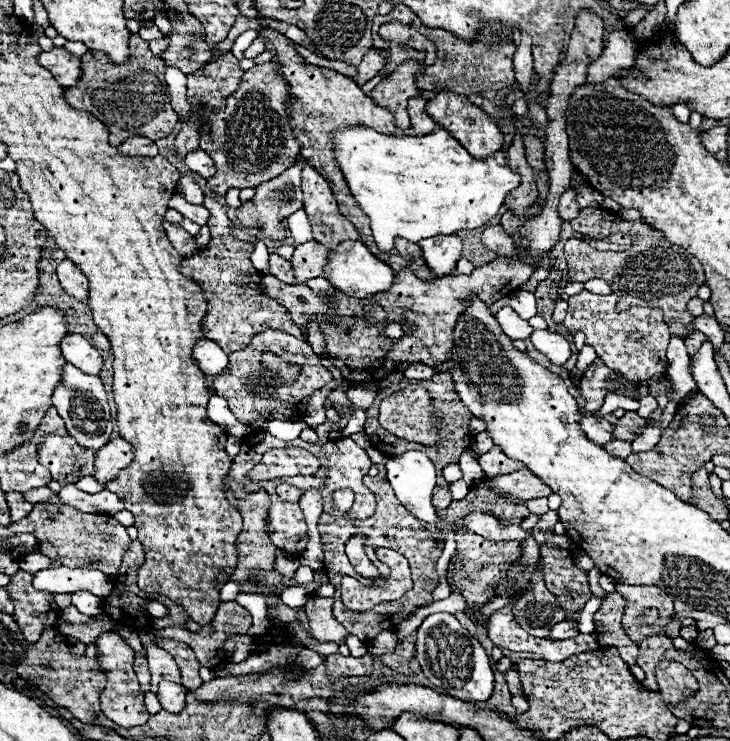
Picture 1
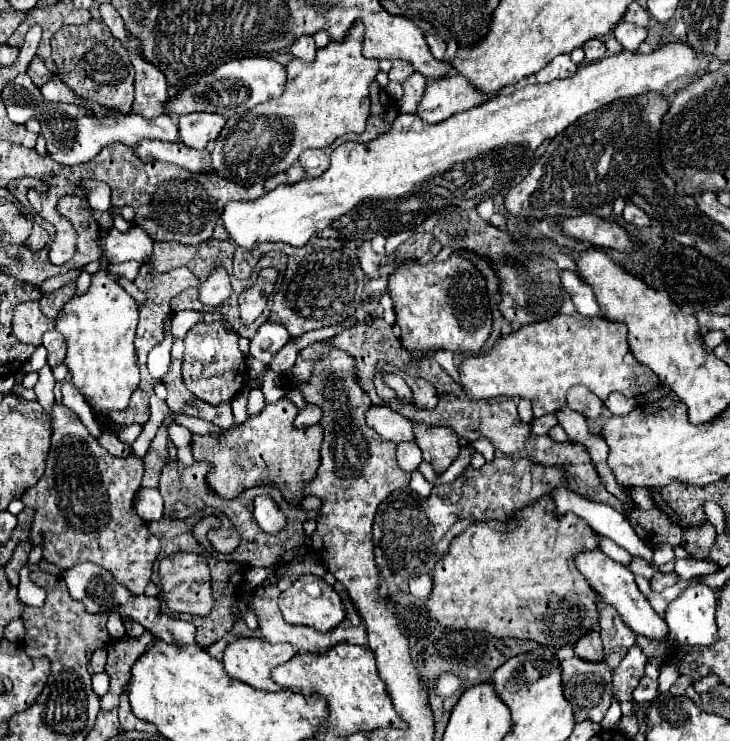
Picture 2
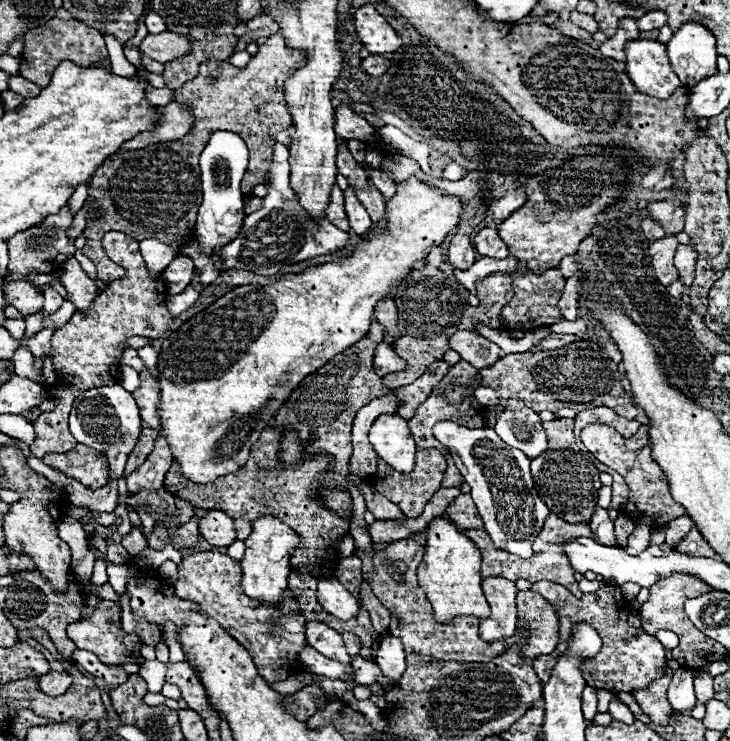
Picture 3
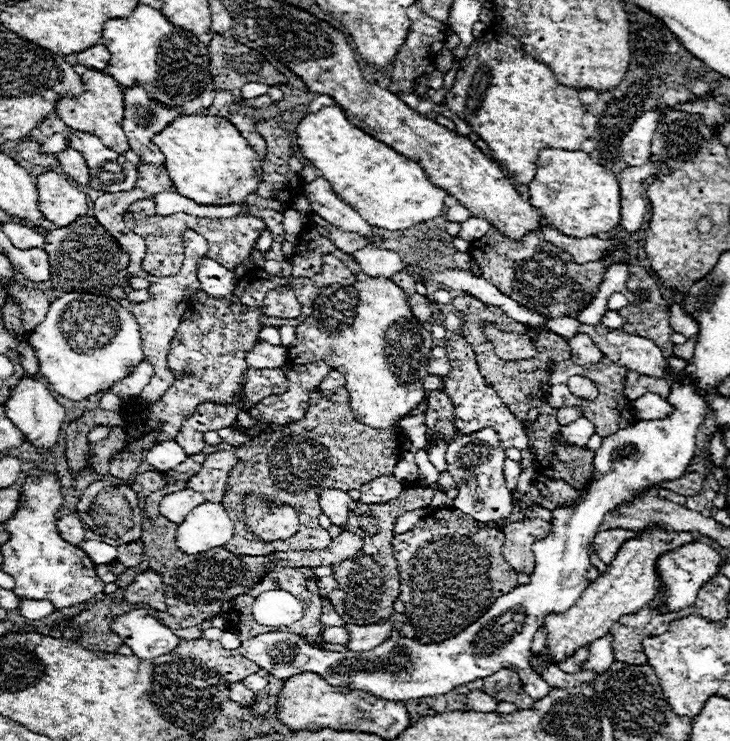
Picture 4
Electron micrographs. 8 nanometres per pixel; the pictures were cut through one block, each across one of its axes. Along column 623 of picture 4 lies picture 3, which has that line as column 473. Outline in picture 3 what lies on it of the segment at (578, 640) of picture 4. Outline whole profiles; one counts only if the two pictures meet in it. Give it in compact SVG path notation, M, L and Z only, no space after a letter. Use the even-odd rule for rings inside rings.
M436 518L428 524L428 542L424 560L418 566L418 584L424 588L426 598L432 604L436 622L450 622L456 616L490 616L488 602L480 588L482 578L478 548L464 534L460 534L458 526L448 518Z

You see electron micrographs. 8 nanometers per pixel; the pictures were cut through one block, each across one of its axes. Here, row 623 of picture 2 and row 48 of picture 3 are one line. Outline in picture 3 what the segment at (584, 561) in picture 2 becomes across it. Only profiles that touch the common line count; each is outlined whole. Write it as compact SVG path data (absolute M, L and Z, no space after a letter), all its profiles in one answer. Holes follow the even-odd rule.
M636 38L626 42L624 54L626 74L640 94L666 100L678 86L682 86L670 68L664 44L656 40Z

